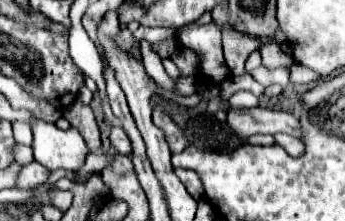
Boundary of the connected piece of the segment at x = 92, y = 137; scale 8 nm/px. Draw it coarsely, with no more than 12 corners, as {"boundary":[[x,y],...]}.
{"boundary":[[76,98],[64,118],[82,134],[92,152],[100,148],[90,106]]}

